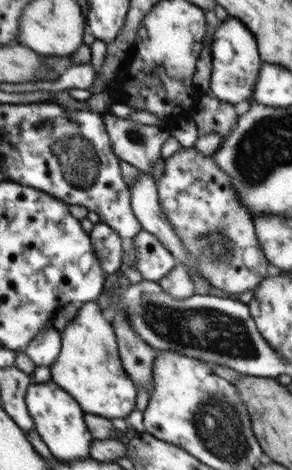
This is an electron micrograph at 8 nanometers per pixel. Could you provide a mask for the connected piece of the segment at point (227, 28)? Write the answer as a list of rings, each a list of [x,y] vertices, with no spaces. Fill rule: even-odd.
[[[227,17],[219,23],[211,40],[211,96],[232,105],[248,100],[253,103],[253,91],[262,65],[254,34],[237,18]]]

